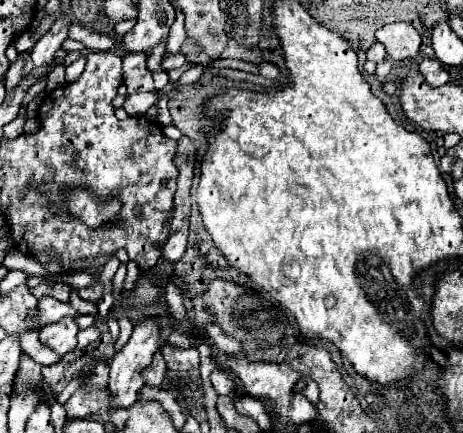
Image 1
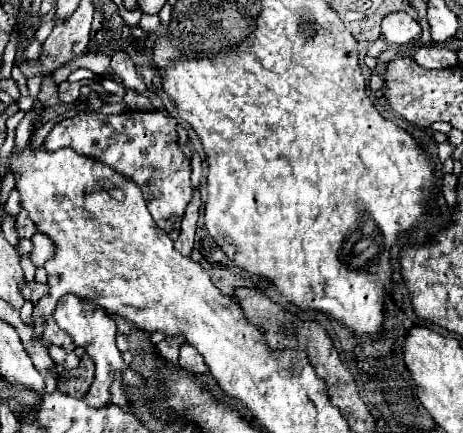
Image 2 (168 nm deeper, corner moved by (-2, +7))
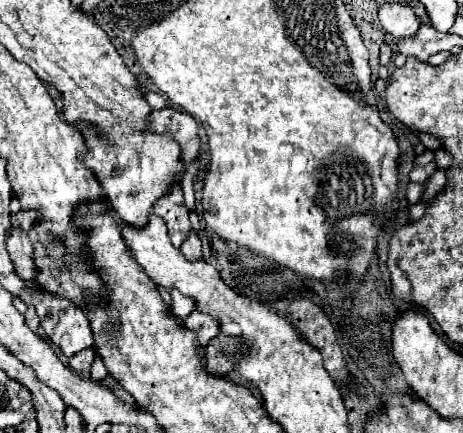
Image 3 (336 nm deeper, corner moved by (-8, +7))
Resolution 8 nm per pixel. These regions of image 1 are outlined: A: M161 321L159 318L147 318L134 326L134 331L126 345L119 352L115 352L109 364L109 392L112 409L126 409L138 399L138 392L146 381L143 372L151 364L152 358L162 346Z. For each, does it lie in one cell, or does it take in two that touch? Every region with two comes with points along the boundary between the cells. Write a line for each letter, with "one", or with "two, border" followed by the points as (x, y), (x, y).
A: one

